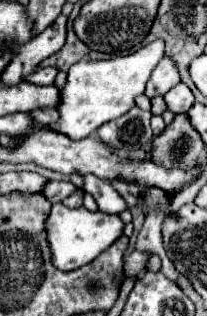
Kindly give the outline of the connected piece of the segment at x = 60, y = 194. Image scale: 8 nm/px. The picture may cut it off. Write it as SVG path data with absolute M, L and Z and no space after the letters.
M47 182L47 186L43 188L43 194L55 204L55 202L63 202L67 196L71 196L77 190L81 188L77 188L71 182Z

